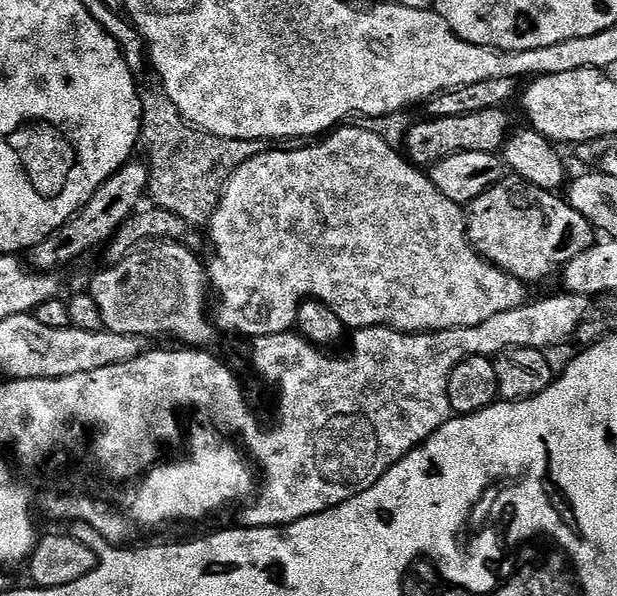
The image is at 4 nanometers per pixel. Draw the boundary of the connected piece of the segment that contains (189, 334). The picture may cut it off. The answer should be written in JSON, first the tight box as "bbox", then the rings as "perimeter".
{"bbox":[88,240,216,348],"perimeter":[[[158,240],[153,244],[143,245],[137,250],[133,250],[125,258],[118,262],[107,265],[107,270],[102,270],[88,286],[88,293],[96,300],[96,305],[100,308],[102,325],[105,329],[117,334],[131,334],[136,338],[153,340],[157,334],[167,334],[170,338],[175,338],[175,343],[186,348],[206,348],[211,344],[216,326],[206,315],[206,294],[208,298],[208,270],[202,262],[189,250],[182,246],[178,240]]]}

